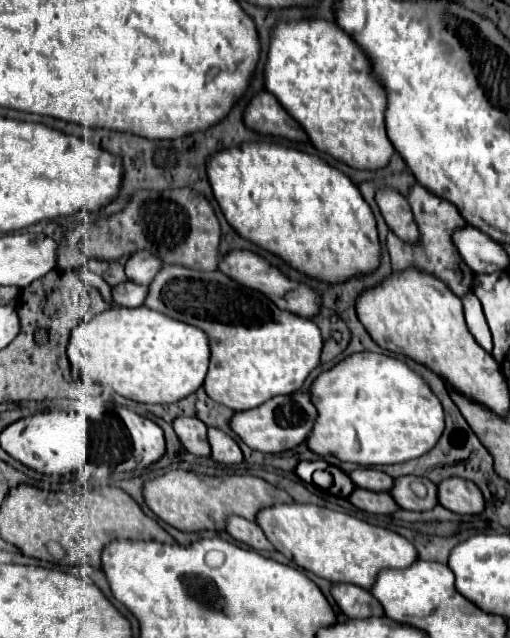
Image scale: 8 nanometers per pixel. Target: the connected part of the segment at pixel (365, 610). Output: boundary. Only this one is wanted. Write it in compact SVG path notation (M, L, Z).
M334 584L332 596L338 602L340 610L348 618L366 618L366 616L384 616L378 600L364 588L354 584Z

